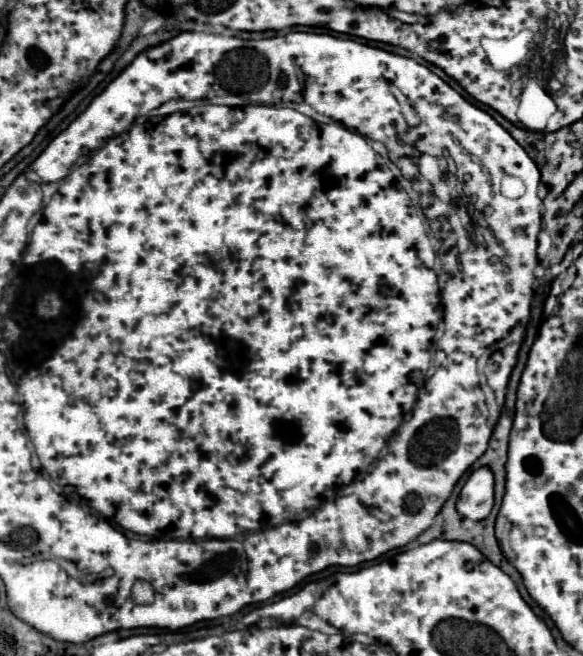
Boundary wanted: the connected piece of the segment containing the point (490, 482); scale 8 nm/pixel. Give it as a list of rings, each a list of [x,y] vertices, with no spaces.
[[[488,467],[472,471],[468,481],[462,485],[460,497],[456,501],[456,511],[472,521],[488,517],[494,505],[494,477]]]

